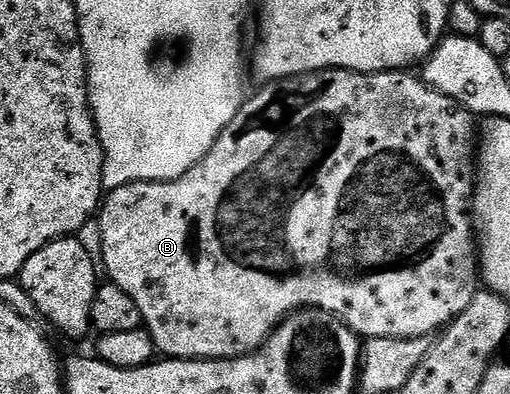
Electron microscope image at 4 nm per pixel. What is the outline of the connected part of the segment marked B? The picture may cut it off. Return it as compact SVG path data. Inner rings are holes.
M328 69L326 71L310 71L304 75L292 75L290 79L277 79L268 82L252 99L250 96L244 102L237 117L233 117L231 124L217 137L213 149L209 149L209 153L205 153L205 157L201 157L201 161L197 161L197 165L193 165L193 169L189 169L184 175L173 181L130 183L110 188L106 192L101 210L97 215L101 227L99 244L103 246L102 270L107 271L106 278L110 282L125 289L125 293L129 293L129 297L133 297L133 301L137 301L137 309L141 309L143 327L151 335L151 340L155 342L156 352L160 356L173 359L236 359L262 347L267 336L291 312L309 307L318 307L321 311L327 311L329 314L337 316L364 340L376 339L377 337L422 339L430 336L432 334L430 331L436 330L435 332L438 332L440 329L446 328L452 319L456 319L474 301L481 287L481 259L477 254L477 236L473 230L473 200L477 178L477 123L471 112L463 108L460 103L456 103L448 95L442 95L440 91L433 90L429 84L423 82L418 74L411 74L415 73L408 73L406 70L371 71L366 75L360 71Z

